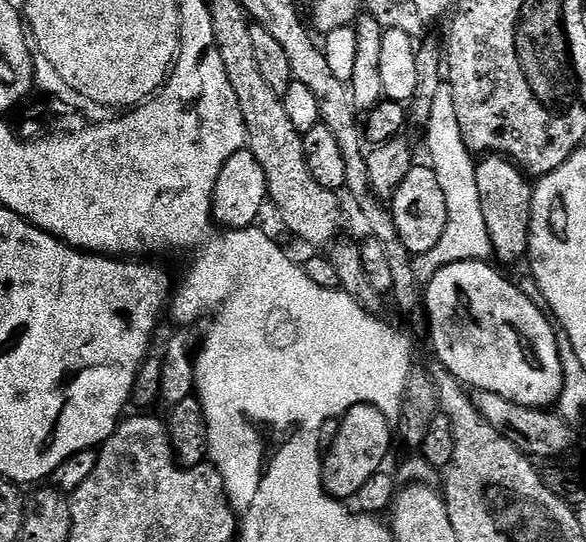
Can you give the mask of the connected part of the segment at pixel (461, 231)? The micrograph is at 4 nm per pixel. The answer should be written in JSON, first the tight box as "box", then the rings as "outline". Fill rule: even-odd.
{"box":[413,81,493,281],"outline":[[[447,81],[442,82],[439,93],[435,93],[435,101],[431,105],[431,118],[423,129],[423,135],[429,151],[428,162],[433,168],[435,177],[439,177],[443,197],[449,206],[447,229],[443,229],[439,245],[435,245],[435,249],[431,249],[425,255],[416,256],[413,261],[417,278],[428,281],[431,277],[435,277],[435,273],[439,273],[441,267],[452,263],[466,263],[472,259],[481,261],[492,256],[493,246],[491,233],[487,233],[487,220],[483,218],[483,205],[479,201],[479,184],[475,182],[477,163],[473,152],[467,149],[463,141],[459,117],[455,113],[455,97]]]}

